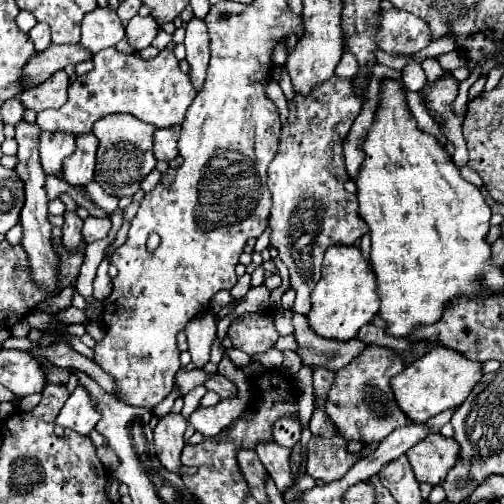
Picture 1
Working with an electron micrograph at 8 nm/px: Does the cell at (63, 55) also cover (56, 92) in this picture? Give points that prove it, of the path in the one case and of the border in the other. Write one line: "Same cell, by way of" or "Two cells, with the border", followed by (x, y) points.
Two cells, with the border (25, 89), (41, 84), (43, 81), (46, 81), (54, 72), (59, 72), (60, 70), (64, 69)

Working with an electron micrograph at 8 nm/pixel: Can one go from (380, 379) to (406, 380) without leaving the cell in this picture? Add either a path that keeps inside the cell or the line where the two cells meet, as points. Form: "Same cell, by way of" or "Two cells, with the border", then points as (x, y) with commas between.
Two cells, with the border (406, 366), (404, 370), (390, 380), (390, 388), (394, 393), (394, 398), (400, 410), (411, 420), (411, 423)

